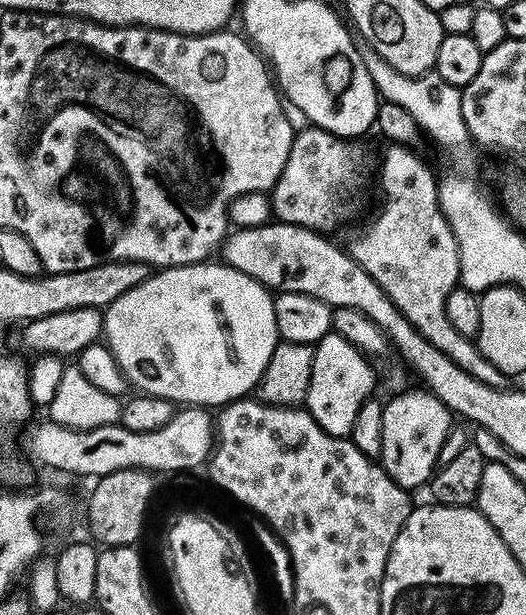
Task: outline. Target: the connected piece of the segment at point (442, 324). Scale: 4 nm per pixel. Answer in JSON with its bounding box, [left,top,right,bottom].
[348,144,499,383]

